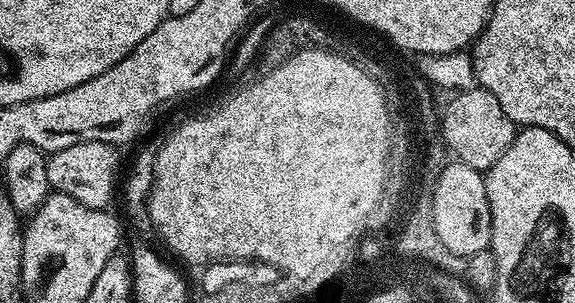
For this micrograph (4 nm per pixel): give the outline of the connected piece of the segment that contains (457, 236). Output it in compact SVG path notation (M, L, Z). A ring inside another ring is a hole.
M451 162L439 169L441 178L437 189L437 225L444 243L454 252L469 253L489 251L492 242L490 202L484 181L485 173L459 162Z

